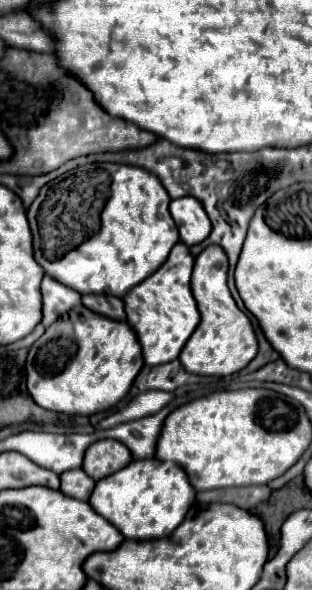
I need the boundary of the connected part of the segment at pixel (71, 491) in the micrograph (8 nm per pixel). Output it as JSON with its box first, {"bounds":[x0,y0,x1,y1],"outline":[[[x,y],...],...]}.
{"bounds":[60,469,96,501],"outline":[[[72,469],[72,471],[66,471],[60,475],[60,491],[68,497],[74,497],[74,499],[80,499],[80,501],[88,501],[96,481],[92,477],[88,477],[82,469]]]}

